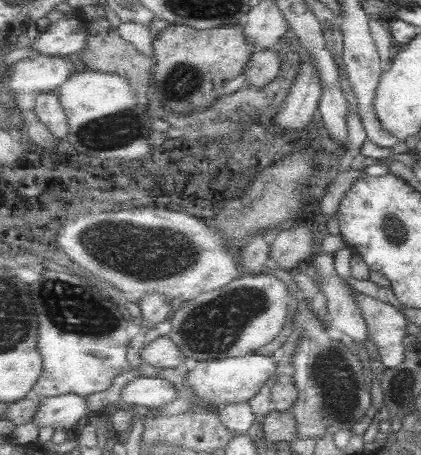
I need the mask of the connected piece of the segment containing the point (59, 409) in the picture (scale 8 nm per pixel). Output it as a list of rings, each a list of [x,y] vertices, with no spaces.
[[[60,395],[42,399],[42,405],[34,417],[34,425],[38,429],[52,427],[54,431],[76,429],[78,421],[90,417],[90,403],[86,403],[80,395]]]

